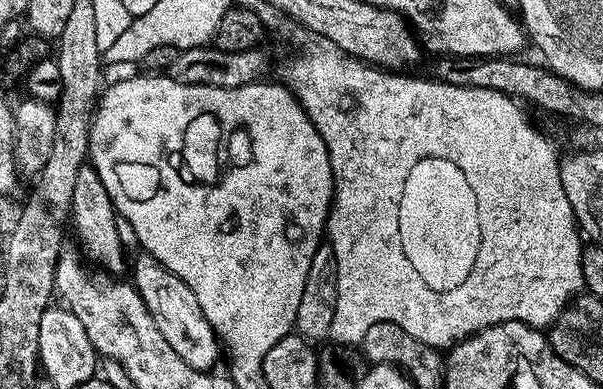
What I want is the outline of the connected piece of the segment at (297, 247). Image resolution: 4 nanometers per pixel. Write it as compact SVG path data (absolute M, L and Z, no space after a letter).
M138 74L127 81L109 84L100 93L89 126L89 155L91 167L99 174L113 207L120 219L133 227L144 251L153 256L167 270L171 270L199 298L207 322L223 345L224 355L238 357L246 365L263 358L275 342L294 331L299 302L303 299L303 282L311 270L311 258L323 242L333 203L333 167L321 132L305 112L305 108L284 83L258 82L232 90L175 82L168 74Z

